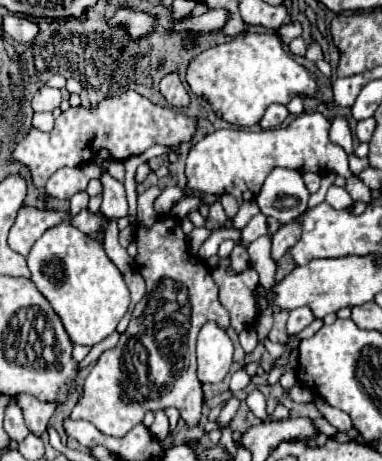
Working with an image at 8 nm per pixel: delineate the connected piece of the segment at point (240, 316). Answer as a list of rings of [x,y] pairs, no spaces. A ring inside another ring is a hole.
[[[221,259],[211,269],[211,275],[219,287],[221,305],[229,311],[231,329],[241,333],[243,329],[253,327],[259,319],[259,307],[255,301],[255,289],[259,283],[257,271],[249,267],[241,273],[235,273],[229,267],[229,259]]]

